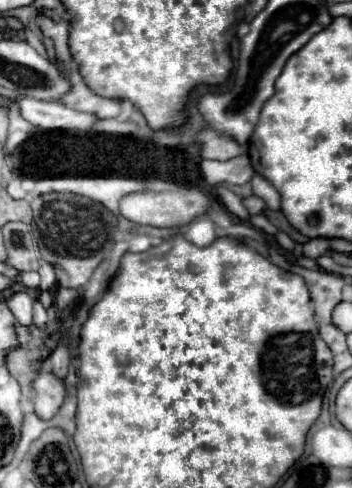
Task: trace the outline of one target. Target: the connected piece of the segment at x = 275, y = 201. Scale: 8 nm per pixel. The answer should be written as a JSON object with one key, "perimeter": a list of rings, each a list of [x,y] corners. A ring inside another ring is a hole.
{"perimeter":[[[255,173],[251,179],[251,184],[253,194],[261,197],[269,209],[274,211],[281,210],[281,200],[279,193],[264,177]]]}

